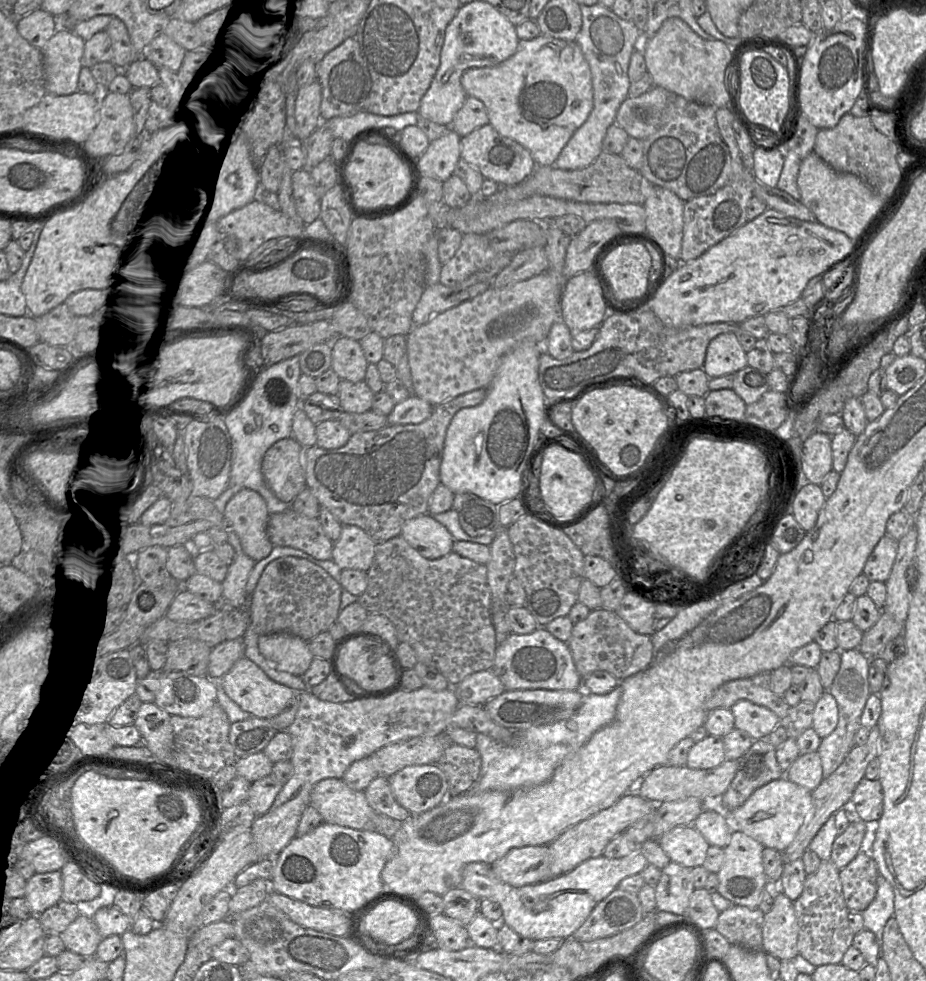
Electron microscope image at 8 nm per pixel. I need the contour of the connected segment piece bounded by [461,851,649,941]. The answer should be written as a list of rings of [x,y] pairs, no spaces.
[[[636,851],[626,857],[610,859],[601,855],[591,858],[572,871],[538,884],[513,887],[502,882],[491,865],[472,862],[462,872],[461,888],[477,899],[491,899],[502,908],[502,923],[519,935],[533,941],[551,938],[571,938],[583,925],[594,908],[607,898],[625,878],[641,873],[648,861]]]

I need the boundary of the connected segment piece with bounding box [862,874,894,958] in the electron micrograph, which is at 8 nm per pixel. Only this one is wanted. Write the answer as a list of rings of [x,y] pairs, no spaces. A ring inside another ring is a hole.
[[[879,874],[877,893],[871,904],[862,912],[864,929],[871,931],[883,958],[883,930],[887,921],[894,916],[894,891],[890,883]]]

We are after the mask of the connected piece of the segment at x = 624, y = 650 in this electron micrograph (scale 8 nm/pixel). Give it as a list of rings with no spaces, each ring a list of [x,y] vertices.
[[[602,608],[591,610],[586,619],[575,623],[567,645],[579,675],[584,678],[594,671],[606,671],[622,681],[647,669],[654,662],[651,636],[633,631],[614,611]]]

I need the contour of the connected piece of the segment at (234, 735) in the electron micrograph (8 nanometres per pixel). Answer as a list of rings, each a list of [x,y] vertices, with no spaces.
[[[250,717],[231,723],[229,742],[237,759],[262,752],[278,731],[269,719]]]

